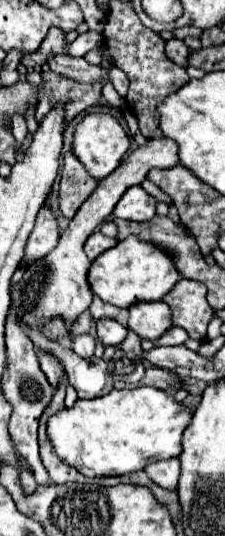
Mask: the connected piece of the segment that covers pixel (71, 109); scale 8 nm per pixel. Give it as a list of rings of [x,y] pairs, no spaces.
[[[52,71],[42,75],[44,81],[44,91],[40,95],[40,103],[36,107],[36,121],[42,123],[42,119],[48,115],[48,111],[56,105],[64,105],[64,123],[68,125],[78,113],[82,113],[84,109],[98,105],[100,101],[100,83],[96,85],[82,85],[76,83],[72,79],[60,77]]]

